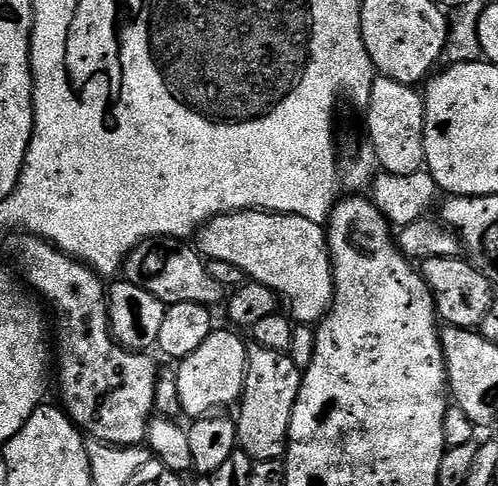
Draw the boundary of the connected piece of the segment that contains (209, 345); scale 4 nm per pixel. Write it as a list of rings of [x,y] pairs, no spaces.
[[[212,329],[210,336],[187,358],[177,366],[177,392],[180,396],[180,408],[188,419],[205,418],[222,411],[222,406],[234,407],[243,397],[245,372],[247,371],[248,343],[238,338],[236,331]]]

